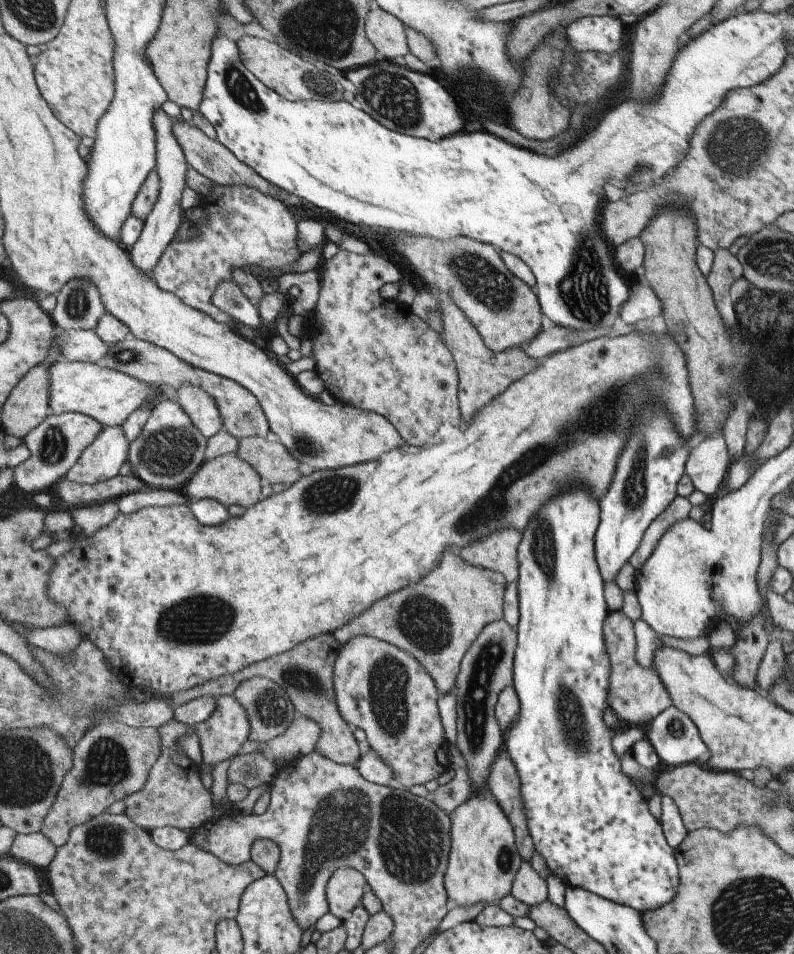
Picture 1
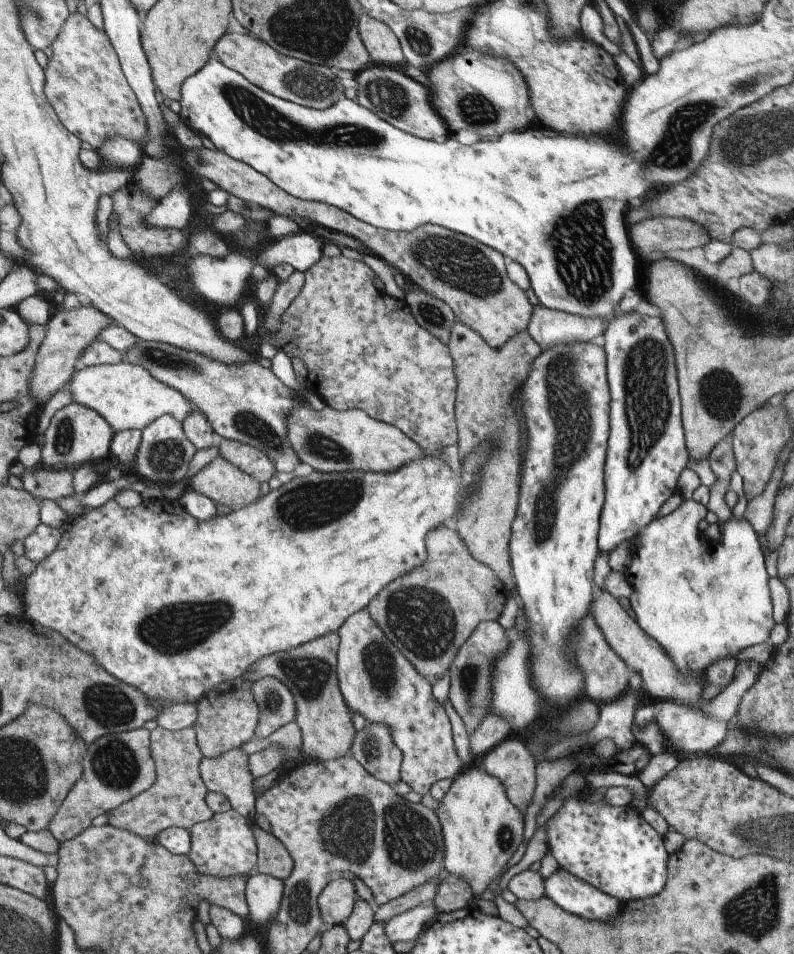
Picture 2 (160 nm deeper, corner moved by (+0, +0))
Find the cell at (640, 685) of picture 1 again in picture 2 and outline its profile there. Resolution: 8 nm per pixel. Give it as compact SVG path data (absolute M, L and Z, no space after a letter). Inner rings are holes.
M587 614L583 620L579 620L577 632L571 638L571 648L575 650L577 664L583 668L583 674L585 674L583 690L585 690L585 696L591 701L598 705L607 704L611 700L619 700L619 696L623 696L627 692L627 684L629 684L627 664L611 650L611 646L599 632L599 626L595 624L591 614Z

